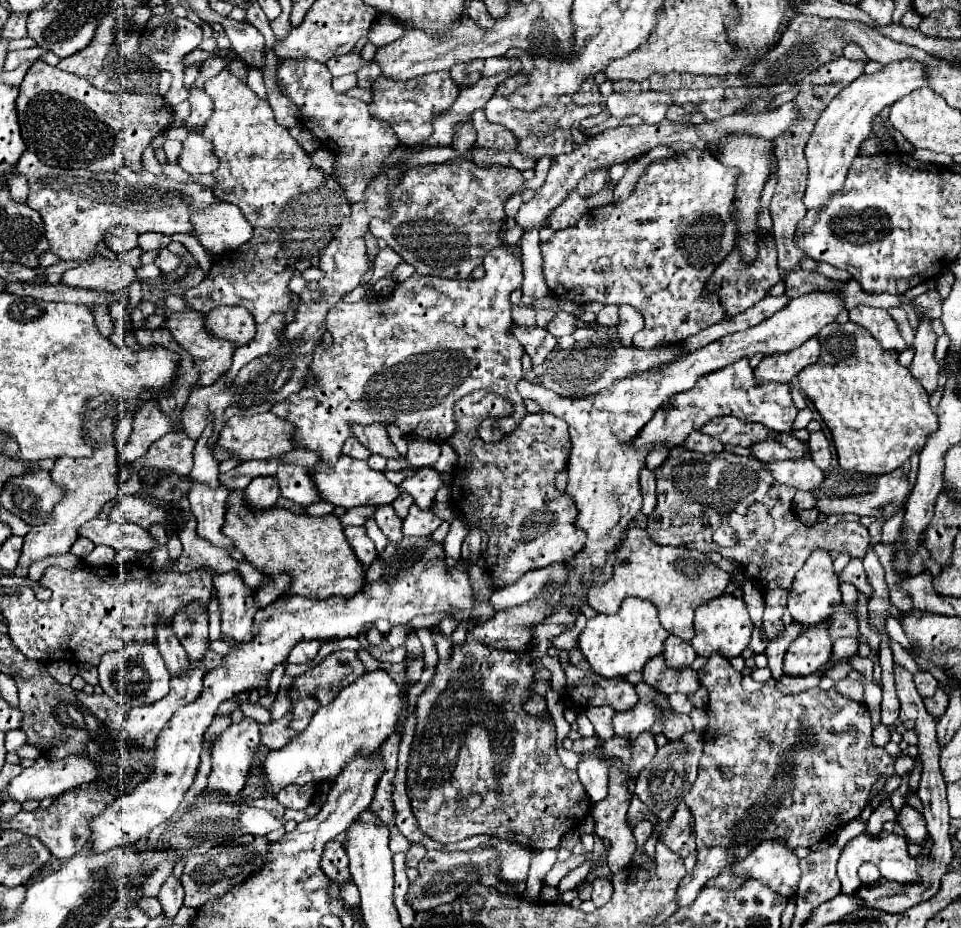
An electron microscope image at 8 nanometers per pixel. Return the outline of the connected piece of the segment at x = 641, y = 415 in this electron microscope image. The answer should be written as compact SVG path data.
M815 291L801 295L767 321L745 331L725 335L705 347L699 347L691 351L685 359L661 367L661 371L657 373L637 371L627 375L625 379L615 381L609 389L579 399L563 397L539 383L529 383L527 379L519 381L517 389L523 399L537 401L543 411L549 411L559 419L565 419L571 429L573 447L567 469L567 493L573 495L573 499L577 501L579 515L575 519L575 525L587 533L587 545L575 555L573 561L579 577L583 575L583 571L605 563L607 555L619 543L623 529L641 511L643 499L639 489L639 471L645 467L651 449L635 449L631 441L651 421L655 411L663 407L663 403L669 401L673 395L691 389L699 377L719 371L743 357L753 357L757 353L789 353L801 347L807 339L815 337L825 325L833 323L841 309L843 301L835 293Z

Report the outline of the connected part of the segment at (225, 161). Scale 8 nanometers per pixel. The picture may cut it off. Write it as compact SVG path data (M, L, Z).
M221 71L205 83L205 91L213 97L213 115L203 135L211 141L213 153L219 159L219 169L213 173L217 179L215 195L237 205L255 227L249 243L221 255L209 277L185 293L187 303L201 313L209 313L219 305L241 305L255 317L257 335L233 351L233 365L225 375L225 385L229 387L243 365L279 347L277 329L283 321L279 313L291 305L287 283L293 277L295 261L319 255L319 249L351 213L351 203L331 177L321 175L313 167L299 141L291 137L287 127L275 121L271 105L259 99L247 83L229 71Z

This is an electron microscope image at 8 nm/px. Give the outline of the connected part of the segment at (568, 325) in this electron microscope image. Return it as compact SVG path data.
M557 311L555 317L547 323L547 331L555 337L571 335L573 329L575 329L575 317L571 313L565 313L565 311Z

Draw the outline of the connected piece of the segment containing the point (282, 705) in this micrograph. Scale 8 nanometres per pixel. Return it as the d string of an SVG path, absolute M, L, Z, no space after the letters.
M283 677L281 679L281 689L279 689L279 695L275 699L275 703L269 707L269 713L273 719L281 719L289 709L291 709L291 697L289 697L289 687L293 685L293 679L291 677Z

